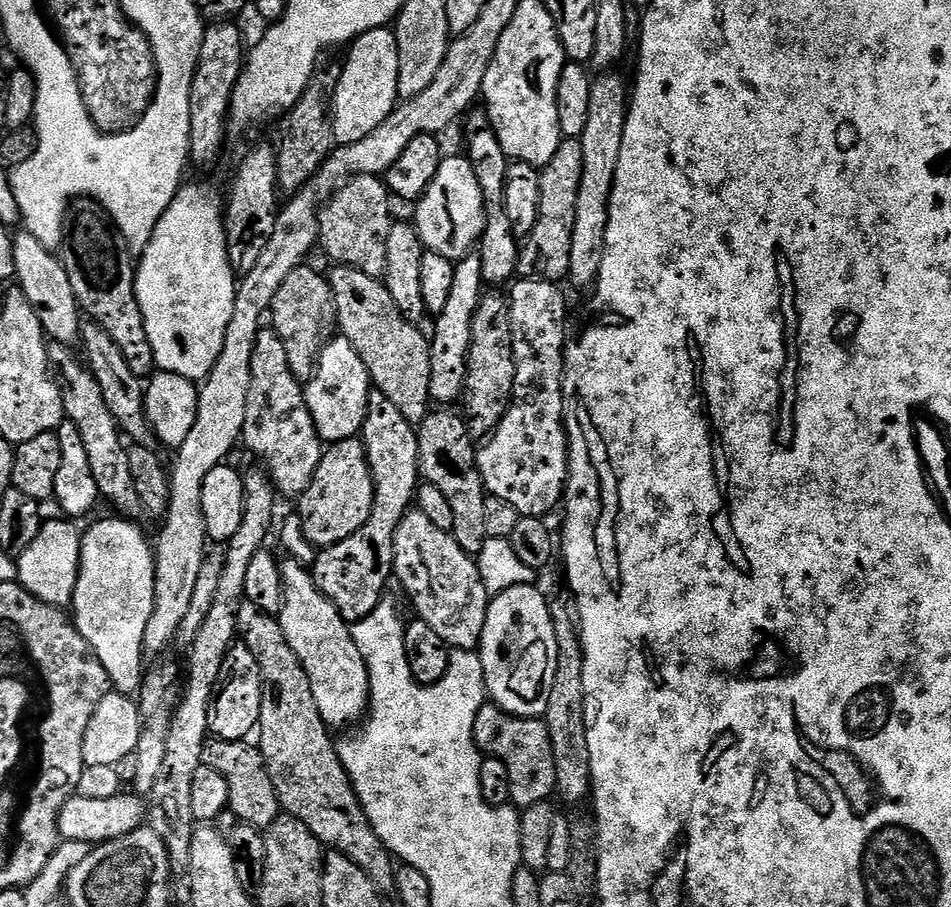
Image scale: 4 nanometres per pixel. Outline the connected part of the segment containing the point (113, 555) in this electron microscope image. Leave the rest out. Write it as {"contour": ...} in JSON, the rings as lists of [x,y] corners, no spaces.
{"contour":[[[128,518],[115,519],[100,520],[88,529],[83,529],[80,537],[78,582],[74,586],[70,612],[74,617],[76,629],[80,631],[82,638],[86,638],[98,662],[102,662],[109,685],[116,690],[136,690],[143,684],[146,671],[144,635],[156,597],[156,554],[150,540],[148,544],[143,530],[136,522]]]}

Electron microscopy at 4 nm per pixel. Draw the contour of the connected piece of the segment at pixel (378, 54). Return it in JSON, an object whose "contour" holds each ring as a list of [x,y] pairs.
{"contour":[[[391,27],[370,30],[353,40],[347,52],[348,57],[342,60],[340,81],[332,103],[332,121],[337,145],[362,142],[362,138],[366,138],[370,130],[377,128],[398,104],[398,42],[395,31]]]}

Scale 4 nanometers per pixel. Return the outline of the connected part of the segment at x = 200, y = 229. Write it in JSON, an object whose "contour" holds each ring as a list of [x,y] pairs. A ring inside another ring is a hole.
{"contour":[[[185,183],[170,202],[166,214],[156,223],[150,242],[145,244],[136,269],[136,297],[146,322],[146,334],[154,350],[156,368],[173,372],[193,382],[202,382],[214,370],[226,330],[234,318],[238,276],[228,257],[228,239],[224,233],[226,204],[208,184]]]}

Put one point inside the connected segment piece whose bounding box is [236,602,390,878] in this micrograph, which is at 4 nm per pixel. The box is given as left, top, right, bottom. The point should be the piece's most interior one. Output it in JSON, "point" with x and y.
{"point":[310,780]}

